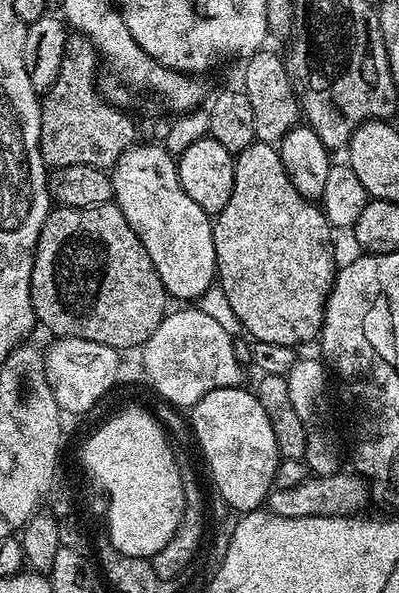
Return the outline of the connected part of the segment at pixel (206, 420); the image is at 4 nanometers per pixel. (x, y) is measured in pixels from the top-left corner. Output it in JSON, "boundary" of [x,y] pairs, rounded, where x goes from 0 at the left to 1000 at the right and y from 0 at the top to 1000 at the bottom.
{"boundary":[[[591,651],[534,658],[514,664],[474,698],[549,836],[594,863],[649,858],[687,820],[702,767],[672,695],[662,695],[644,663],[627,659],[624,664],[617,654]]]}

